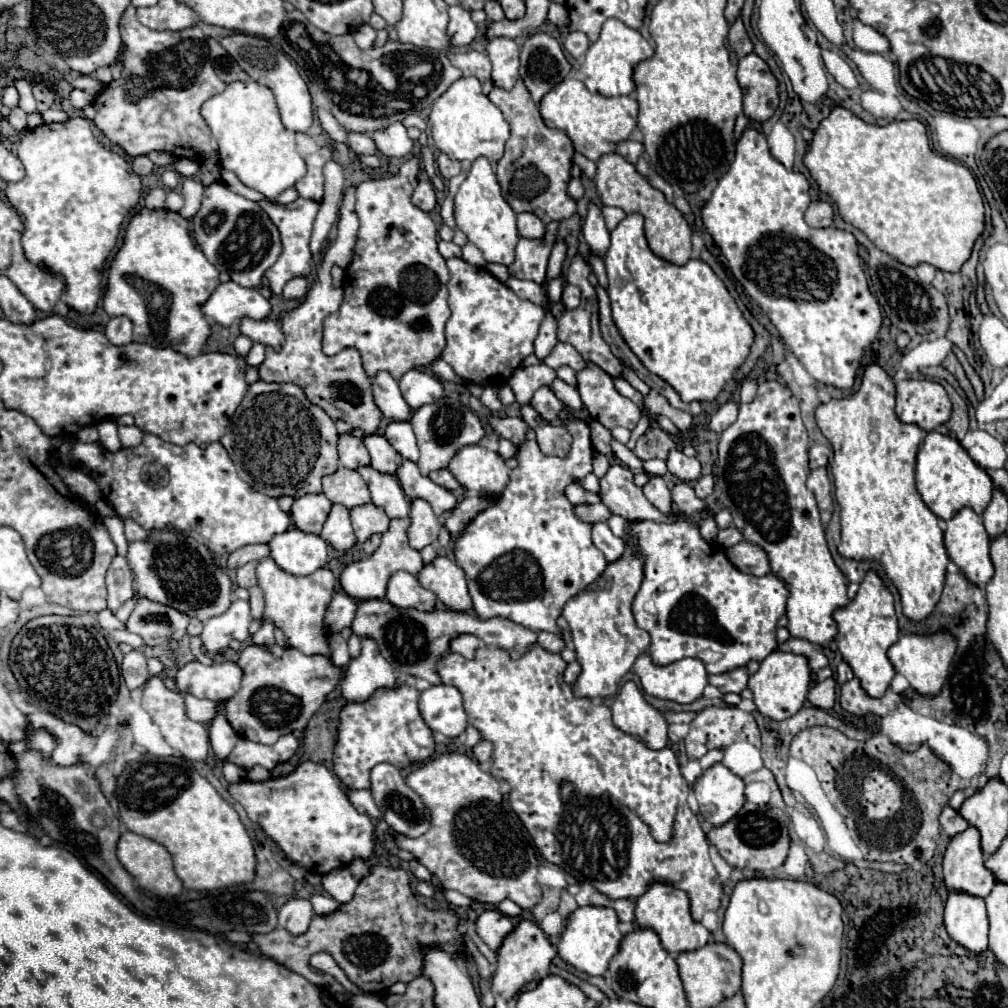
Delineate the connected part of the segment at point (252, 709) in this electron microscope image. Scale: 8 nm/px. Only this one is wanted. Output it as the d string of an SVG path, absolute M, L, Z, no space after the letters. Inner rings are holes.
M250 644L250 646L246 646L240 652L238 666L244 672L242 686L236 692L236 696L232 696L228 700L228 704L226 704L226 718L228 718L230 726L238 732L238 736L254 740L254 742L262 742L262 744L274 744L284 734L290 734L294 730L304 730L308 720L324 704L328 692L334 690L334 686L342 678L342 668L332 664L330 656L306 656L306 654L302 654L296 648L286 648L282 658L274 658L268 648Z

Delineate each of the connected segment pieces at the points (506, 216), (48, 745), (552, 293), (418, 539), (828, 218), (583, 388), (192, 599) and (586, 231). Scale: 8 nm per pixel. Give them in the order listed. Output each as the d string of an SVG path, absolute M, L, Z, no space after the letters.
M486 158L474 160L466 180L460 184L454 196L454 220L456 226L468 236L468 240L482 250L486 262L496 262L504 266L512 264L514 248L520 240L516 228L516 212L504 200L496 174L492 172L492 166Z
M34 732L34 736L28 742L28 748L34 748L34 750L42 752L44 756L50 756L54 746L56 746L54 738L50 734L46 734L46 732Z
M562 274L546 282L546 294L548 294L550 300L554 300L554 302L560 300L560 296L562 296L562 288L564 288L564 276L562 276Z
M412 500L410 504L410 526L406 530L410 546L422 550L426 544L438 540L442 520L434 514L432 506L426 500Z
M816 200L808 206L806 210L806 222L814 228L826 228L826 226L832 226L832 216L834 216L834 210L832 210L832 204L830 202L824 202L824 200Z
M588 364L578 374L578 392L582 402L588 406L592 420L598 420L606 428L624 426L634 430L642 412L640 408L618 394L612 378L596 364Z
M164 528L164 532L148 532L146 540L128 544L128 564L134 576L134 596L126 600L116 616L126 622L136 600L146 598L158 604L172 604L180 612L190 618L198 618L206 622L214 616L222 616L234 598L234 582L232 578L216 564L214 554L192 536L184 536L184 532L176 532L176 528Z
M590 206L584 226L582 226L582 234L590 246L592 256L604 258L604 254L608 252L608 244L610 244L610 232L604 224L604 216L598 206Z

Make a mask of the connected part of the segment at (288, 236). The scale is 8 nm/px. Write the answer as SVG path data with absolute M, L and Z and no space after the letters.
M264 198L264 200L258 200L258 204L260 204L260 208L264 208L264 212L276 224L276 228L280 232L280 240L282 240L282 254L280 254L280 258L264 274L266 280L268 280L268 286L272 290L272 294L280 296L284 284L290 278L304 276L304 274L310 272L310 260L306 260L306 248L308 248L308 240L310 240L310 234L312 234L312 224L314 224L316 214L320 210L320 202L298 198L292 204L278 204L278 202L272 202L272 200Z

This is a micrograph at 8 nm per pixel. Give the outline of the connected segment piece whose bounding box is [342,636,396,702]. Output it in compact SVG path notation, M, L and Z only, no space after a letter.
M364 636L362 654L358 658L352 658L346 668L342 680L342 696L348 702L364 702L376 688L392 688L394 682L394 668L384 660L384 656L380 656L376 640L368 640L368 636Z

